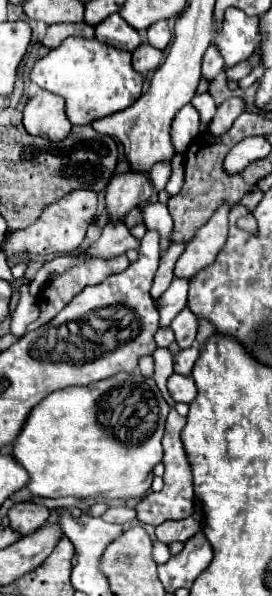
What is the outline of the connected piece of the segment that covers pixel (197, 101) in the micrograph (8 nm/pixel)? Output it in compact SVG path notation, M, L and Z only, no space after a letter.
M203 93L203 95L193 97L191 103L193 103L195 109L201 113L201 121L203 121L203 125L205 125L205 129L207 129L209 121L211 121L213 115L215 115L215 107L217 107L215 101L213 101L213 97L211 97L209 93Z

